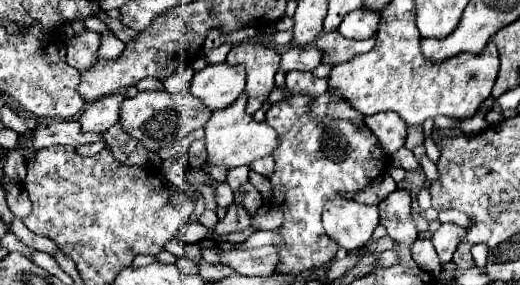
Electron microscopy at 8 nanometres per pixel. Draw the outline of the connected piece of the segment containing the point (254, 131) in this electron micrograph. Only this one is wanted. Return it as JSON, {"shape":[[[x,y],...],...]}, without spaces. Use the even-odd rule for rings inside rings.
{"shape":[[[242,93],[230,107],[212,111],[210,121],[204,127],[204,141],[206,141],[206,167],[218,165],[218,167],[238,167],[238,165],[252,165],[252,161],[270,155],[278,147],[278,135],[268,127],[264,121],[256,123],[252,115],[244,111],[246,107],[246,93]]]}

